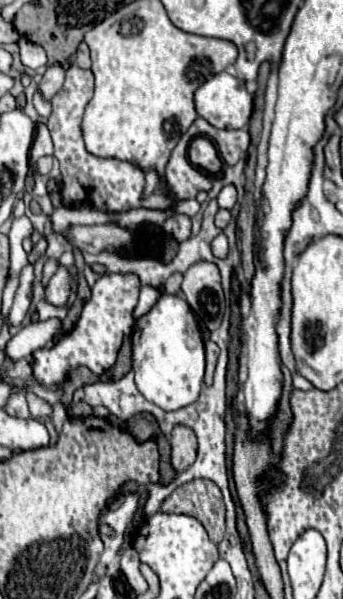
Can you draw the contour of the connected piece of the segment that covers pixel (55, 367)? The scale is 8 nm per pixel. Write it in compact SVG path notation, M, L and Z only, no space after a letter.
M106 273L102 279L98 279L96 285L92 287L92 297L86 301L84 311L80 313L80 319L76 321L72 331L66 333L64 339L60 339L52 347L42 347L42 351L32 353L30 367L34 379L38 383L52 385L64 381L66 375L80 365L86 365L94 373L104 373L106 369L110 369L116 361L124 335L130 333L134 327L132 311L138 301L138 287L140 281L136 275Z

